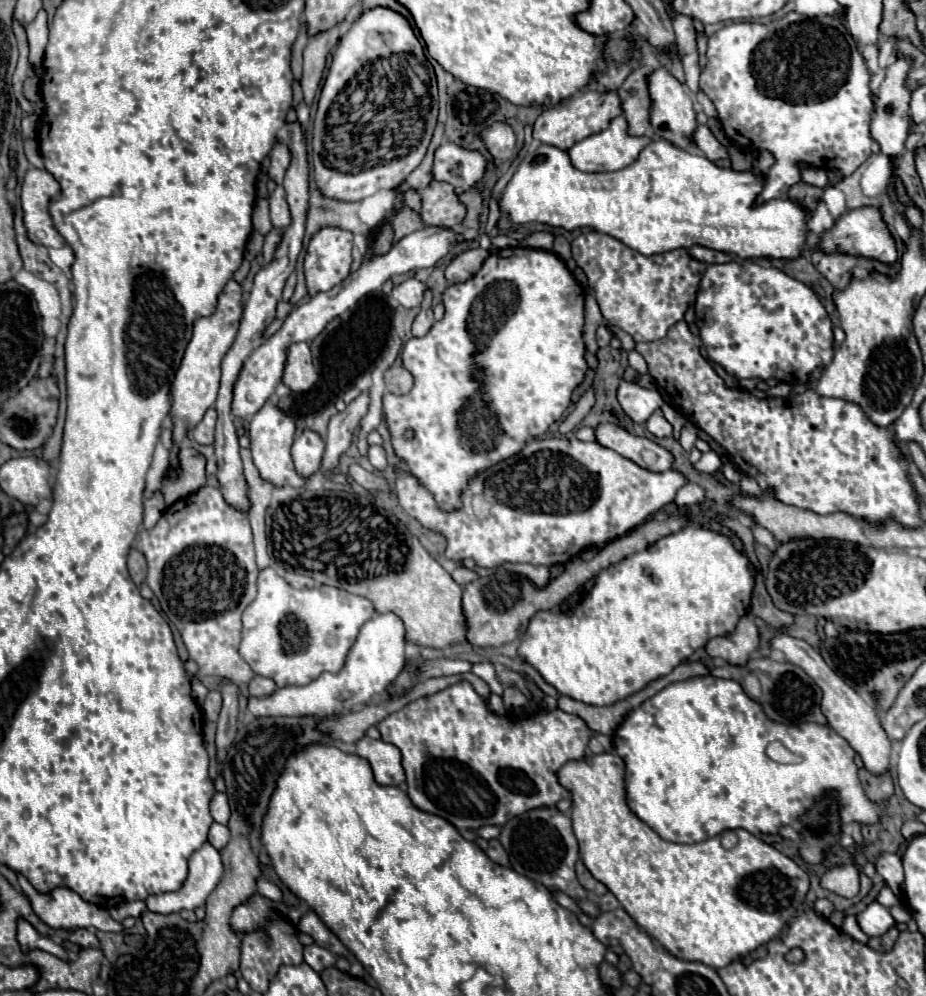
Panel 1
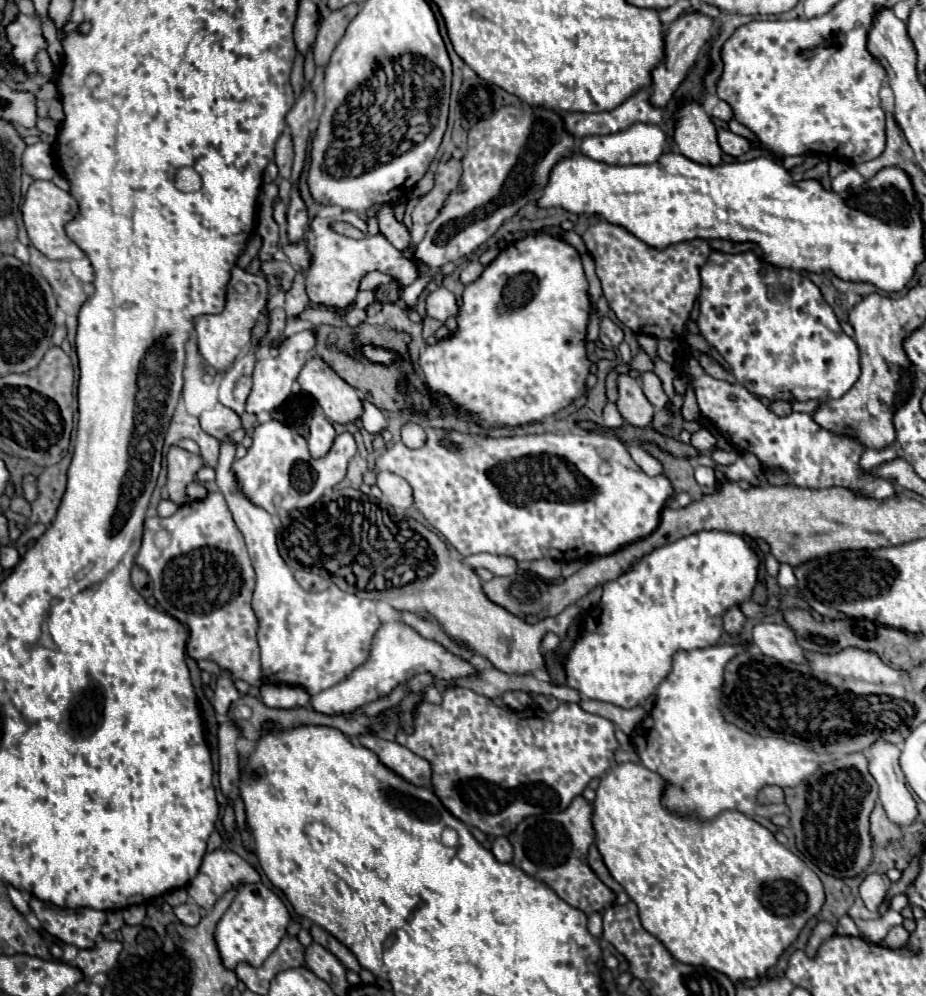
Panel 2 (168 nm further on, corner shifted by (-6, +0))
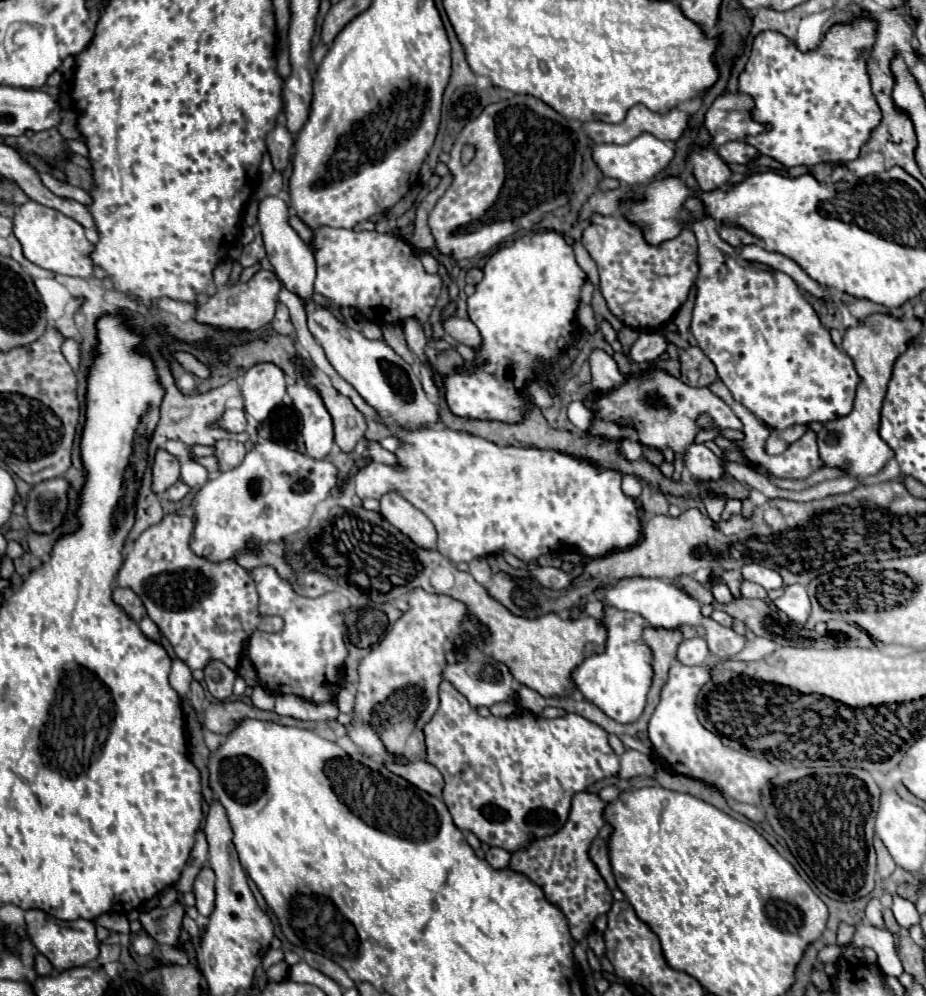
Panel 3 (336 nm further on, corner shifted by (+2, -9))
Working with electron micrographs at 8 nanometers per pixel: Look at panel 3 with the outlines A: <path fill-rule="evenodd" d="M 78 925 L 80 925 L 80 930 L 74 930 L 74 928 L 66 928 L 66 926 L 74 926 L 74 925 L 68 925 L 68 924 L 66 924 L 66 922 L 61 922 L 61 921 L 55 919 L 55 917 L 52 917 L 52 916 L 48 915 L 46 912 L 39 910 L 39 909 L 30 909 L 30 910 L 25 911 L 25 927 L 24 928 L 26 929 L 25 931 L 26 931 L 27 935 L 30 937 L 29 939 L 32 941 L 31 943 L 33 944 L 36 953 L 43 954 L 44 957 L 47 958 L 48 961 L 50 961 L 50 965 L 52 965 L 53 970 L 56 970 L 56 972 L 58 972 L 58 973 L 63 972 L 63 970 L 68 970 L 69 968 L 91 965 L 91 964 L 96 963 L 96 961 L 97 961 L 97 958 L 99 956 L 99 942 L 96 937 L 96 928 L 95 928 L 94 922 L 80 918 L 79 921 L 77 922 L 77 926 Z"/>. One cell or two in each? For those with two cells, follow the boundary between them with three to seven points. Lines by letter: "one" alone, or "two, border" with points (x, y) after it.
A: one

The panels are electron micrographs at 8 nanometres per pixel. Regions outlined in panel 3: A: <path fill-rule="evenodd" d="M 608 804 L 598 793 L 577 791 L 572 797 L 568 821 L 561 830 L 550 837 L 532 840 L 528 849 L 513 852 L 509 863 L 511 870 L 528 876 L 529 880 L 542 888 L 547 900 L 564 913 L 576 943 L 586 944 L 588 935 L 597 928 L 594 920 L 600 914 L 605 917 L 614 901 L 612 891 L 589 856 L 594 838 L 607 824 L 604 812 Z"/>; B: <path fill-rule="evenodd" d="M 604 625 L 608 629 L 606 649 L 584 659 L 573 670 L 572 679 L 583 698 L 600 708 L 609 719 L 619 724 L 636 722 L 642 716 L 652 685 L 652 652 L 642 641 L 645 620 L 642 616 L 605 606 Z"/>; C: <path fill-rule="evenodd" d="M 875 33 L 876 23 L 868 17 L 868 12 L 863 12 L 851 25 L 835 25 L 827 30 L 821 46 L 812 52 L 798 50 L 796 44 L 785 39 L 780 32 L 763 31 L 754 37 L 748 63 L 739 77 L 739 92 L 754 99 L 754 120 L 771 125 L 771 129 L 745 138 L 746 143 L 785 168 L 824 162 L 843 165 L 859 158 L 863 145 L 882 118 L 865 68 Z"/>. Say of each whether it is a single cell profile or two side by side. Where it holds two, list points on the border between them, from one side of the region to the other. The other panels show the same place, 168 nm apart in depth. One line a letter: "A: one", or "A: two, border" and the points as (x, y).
A: one
B: one
C: one

